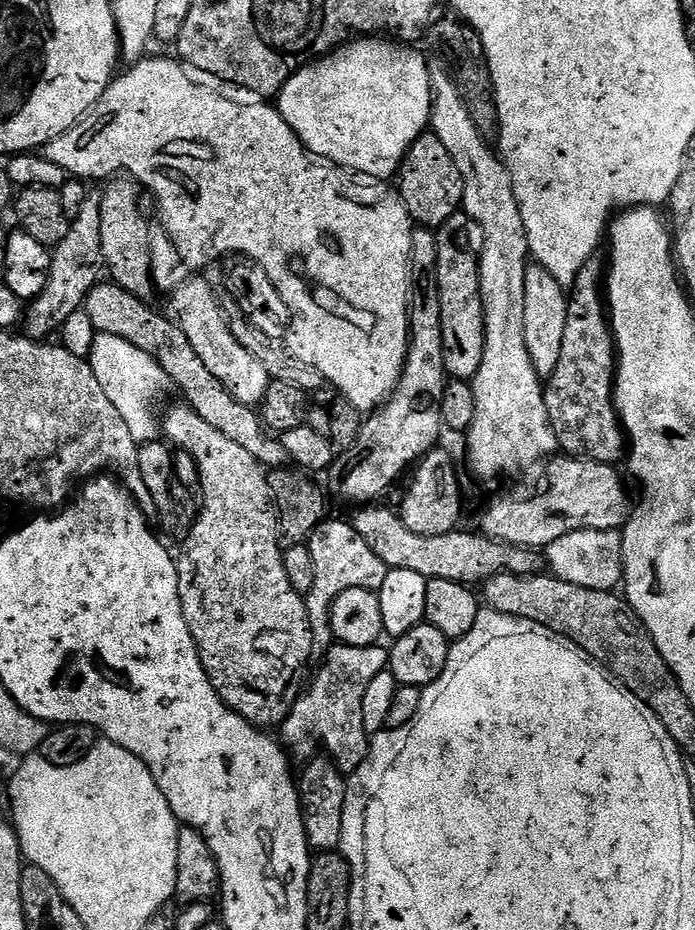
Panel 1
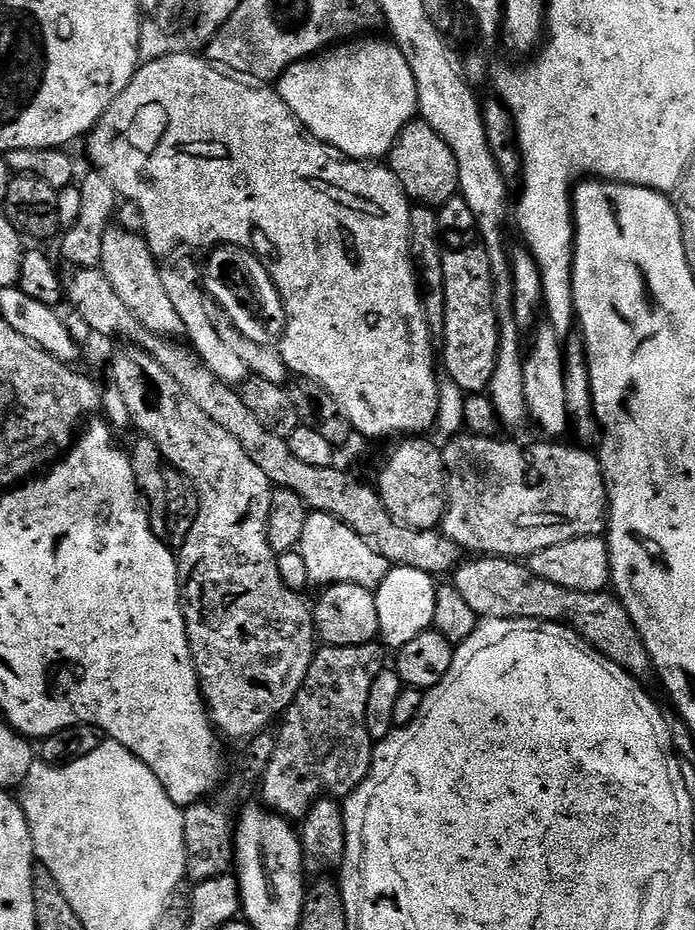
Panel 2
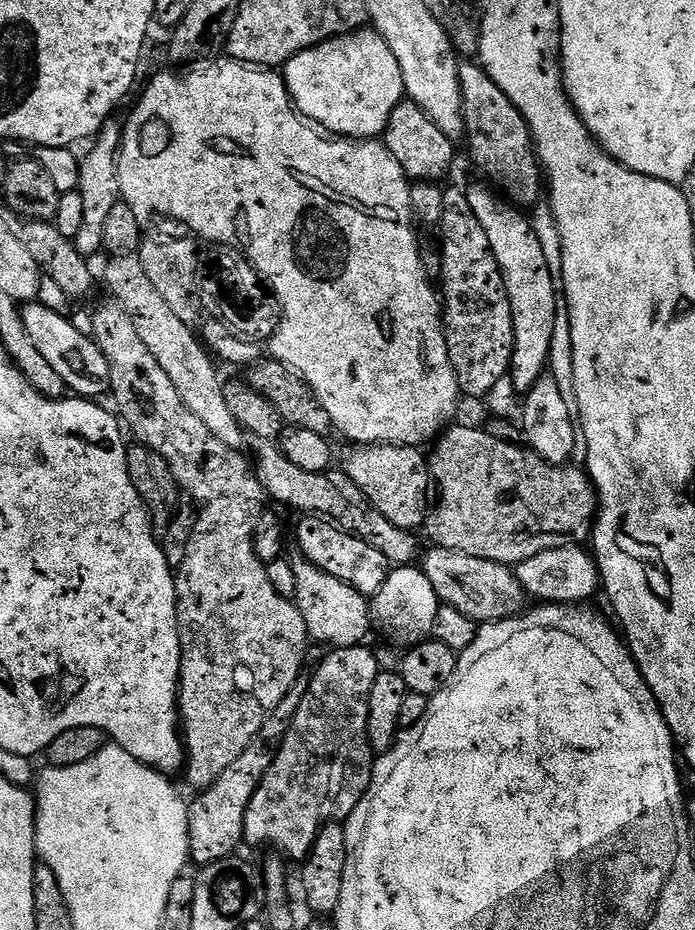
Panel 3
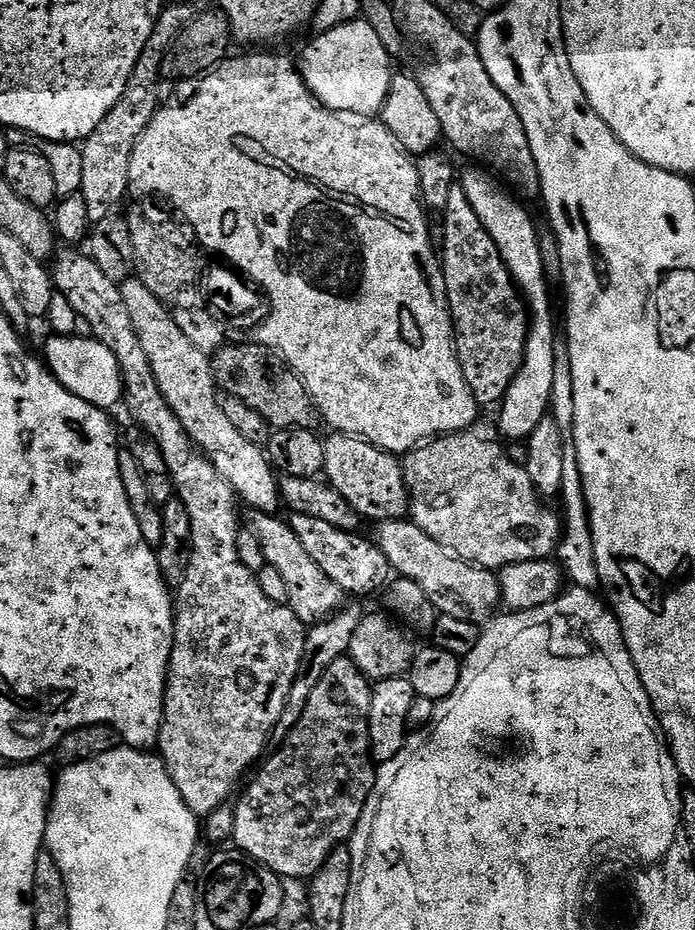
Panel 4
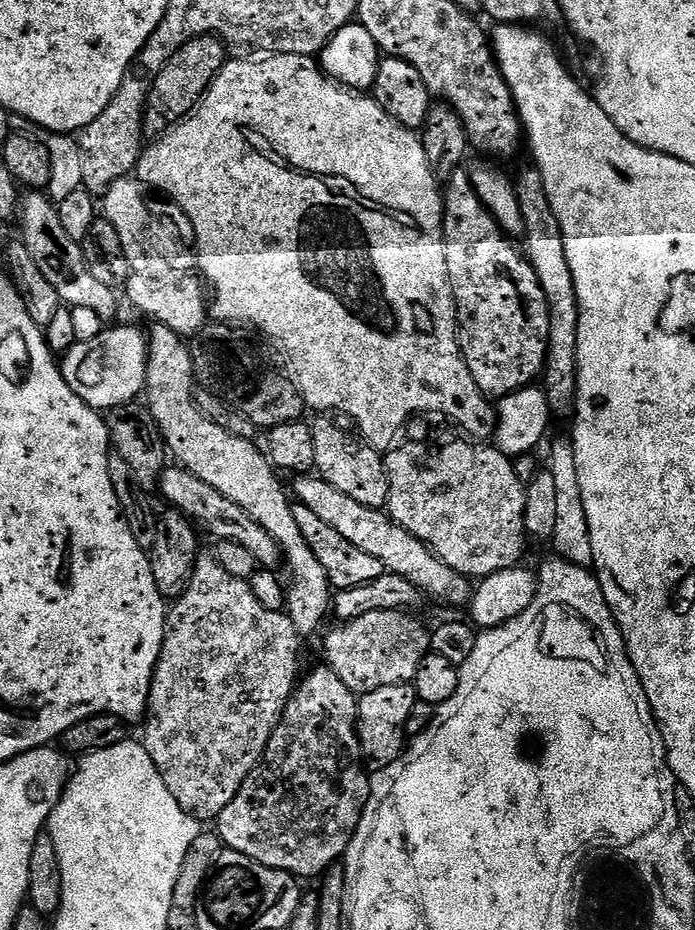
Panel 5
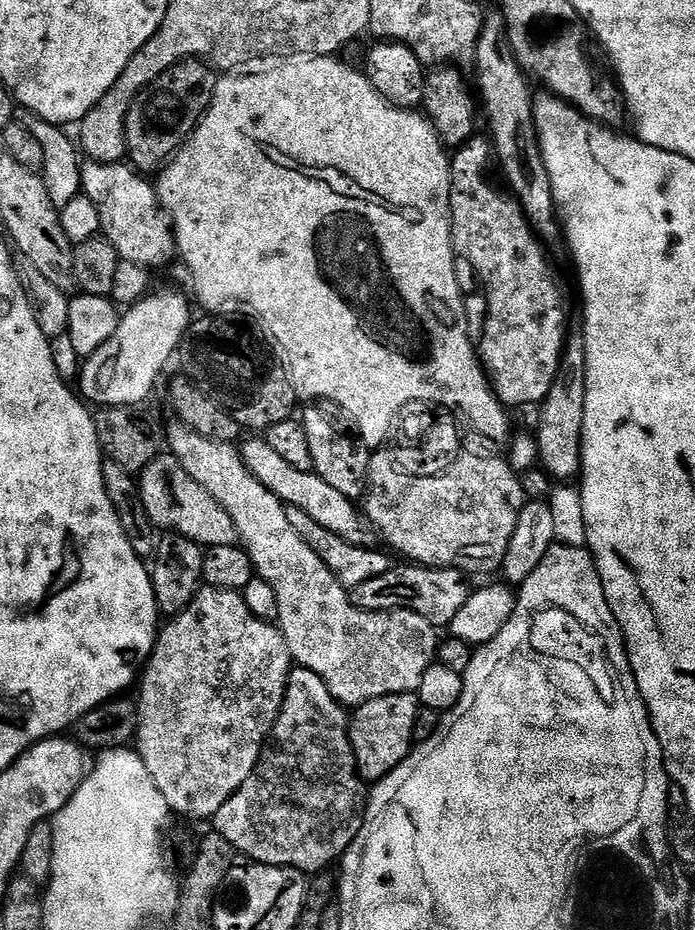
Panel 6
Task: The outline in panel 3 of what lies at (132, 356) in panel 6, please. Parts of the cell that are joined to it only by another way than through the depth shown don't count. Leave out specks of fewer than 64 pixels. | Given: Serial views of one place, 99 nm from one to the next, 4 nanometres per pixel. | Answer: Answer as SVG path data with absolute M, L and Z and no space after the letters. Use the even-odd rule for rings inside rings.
M33 302L21 307L20 317L22 326L26 326L26 334L30 334L30 342L38 346L38 354L50 362L54 374L58 374L71 391L73 388L77 397L100 398L103 392L105 395L111 389L110 366L102 350L91 336L76 330L68 316L54 314L54 310L46 310L46 306Z

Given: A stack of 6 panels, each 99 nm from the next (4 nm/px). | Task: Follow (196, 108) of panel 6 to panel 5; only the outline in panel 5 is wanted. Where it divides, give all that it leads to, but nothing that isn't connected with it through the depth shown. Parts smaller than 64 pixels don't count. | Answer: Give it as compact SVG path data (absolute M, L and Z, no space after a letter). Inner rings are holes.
M195 36L177 50L170 62L166 62L150 90L148 104L144 107L143 131L149 137L159 137L172 125L179 124L203 100L212 80L226 63L224 52L226 53L226 45L223 40L214 36Z

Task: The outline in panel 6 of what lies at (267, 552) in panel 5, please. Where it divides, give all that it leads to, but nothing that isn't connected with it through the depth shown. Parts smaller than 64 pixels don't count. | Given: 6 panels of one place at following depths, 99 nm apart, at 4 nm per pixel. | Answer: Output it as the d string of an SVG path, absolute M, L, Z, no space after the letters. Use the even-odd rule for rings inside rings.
M171 454L155 456L144 471L139 473L138 483L142 506L157 529L165 533L177 532L190 538L195 544L207 550L214 546L230 546L237 543L234 518L226 514L224 507L212 497L186 470L182 470L179 461Z

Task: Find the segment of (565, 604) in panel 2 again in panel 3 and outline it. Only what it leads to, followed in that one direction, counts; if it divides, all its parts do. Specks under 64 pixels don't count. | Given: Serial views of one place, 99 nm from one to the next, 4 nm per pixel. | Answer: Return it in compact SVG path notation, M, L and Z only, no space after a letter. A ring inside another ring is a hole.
M432 546L429 552L427 549L423 553L422 567L441 604L449 604L454 606L454 610L462 610L466 618L480 624L490 624L493 620L510 620L525 611L526 593L509 565Z

